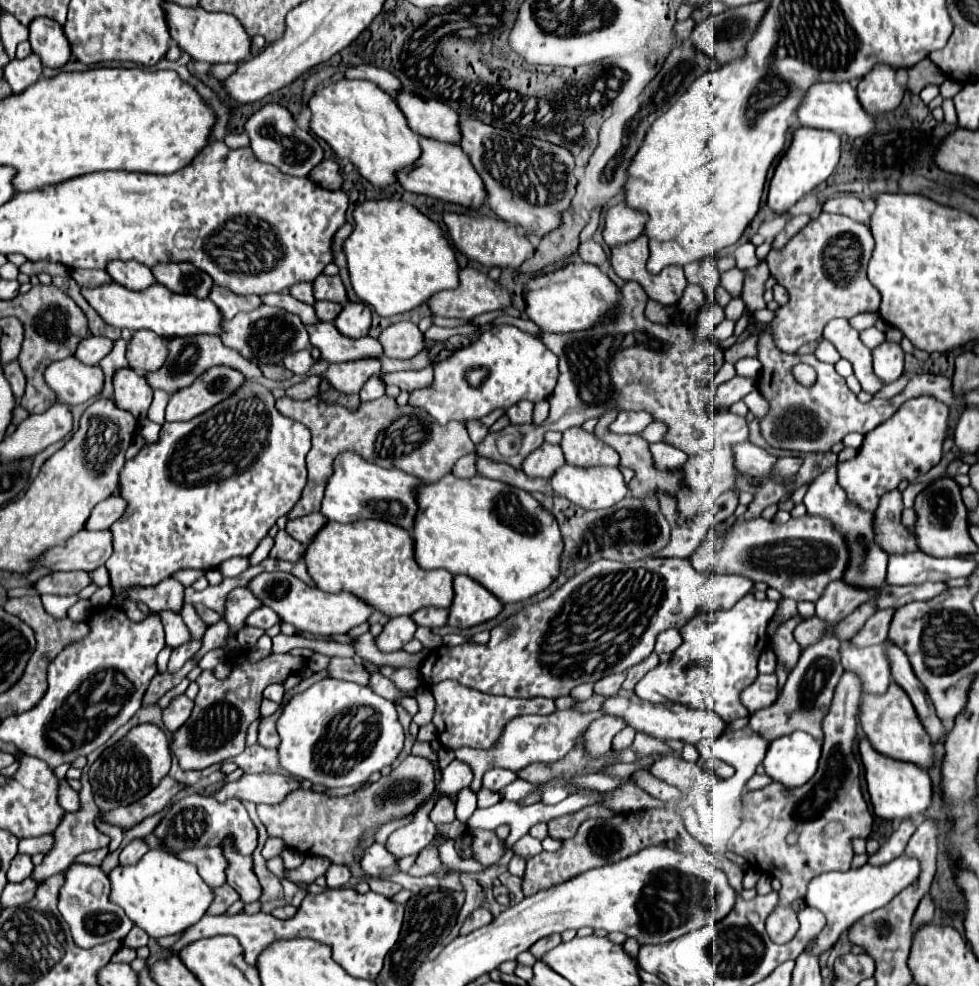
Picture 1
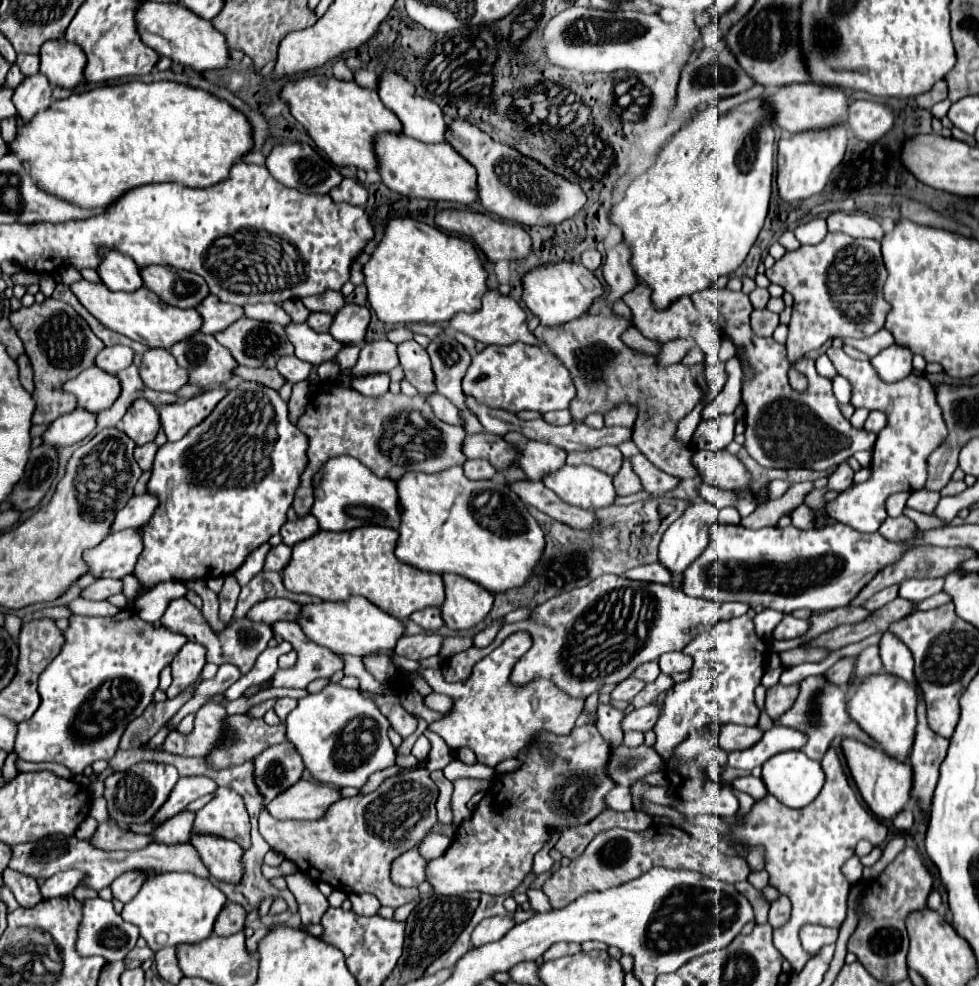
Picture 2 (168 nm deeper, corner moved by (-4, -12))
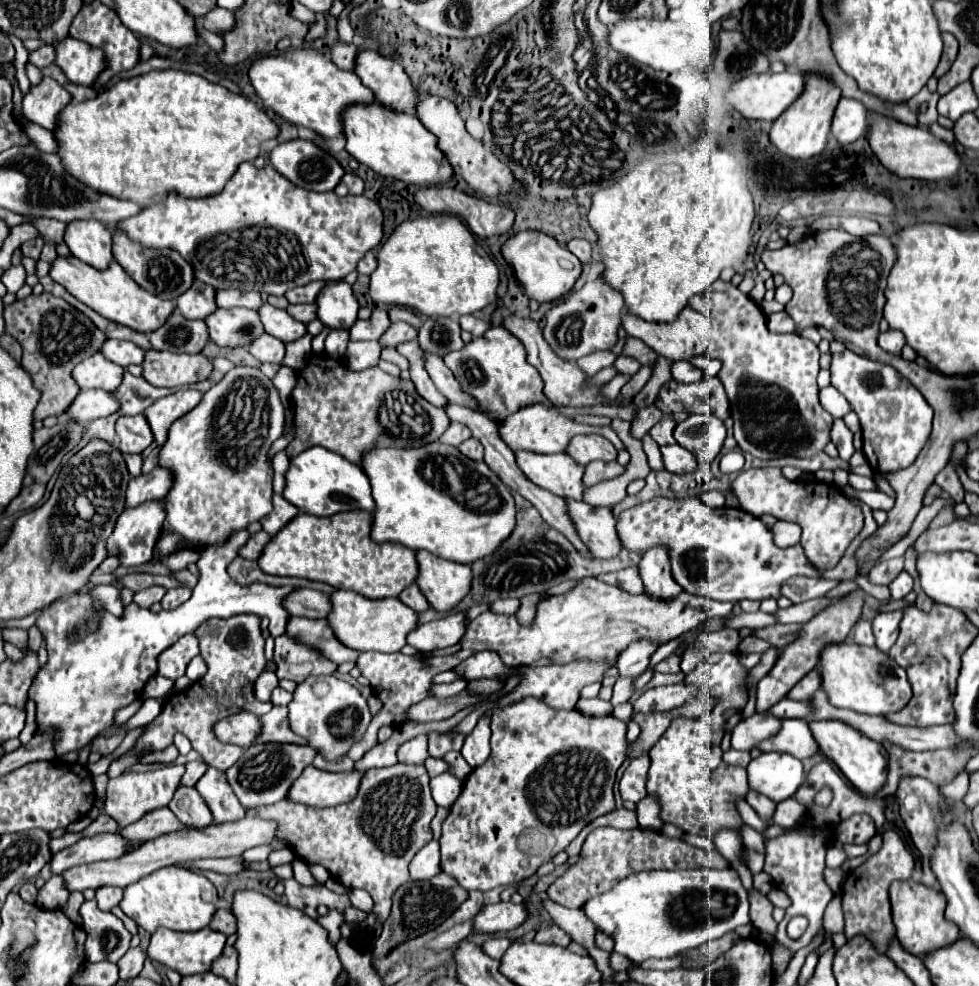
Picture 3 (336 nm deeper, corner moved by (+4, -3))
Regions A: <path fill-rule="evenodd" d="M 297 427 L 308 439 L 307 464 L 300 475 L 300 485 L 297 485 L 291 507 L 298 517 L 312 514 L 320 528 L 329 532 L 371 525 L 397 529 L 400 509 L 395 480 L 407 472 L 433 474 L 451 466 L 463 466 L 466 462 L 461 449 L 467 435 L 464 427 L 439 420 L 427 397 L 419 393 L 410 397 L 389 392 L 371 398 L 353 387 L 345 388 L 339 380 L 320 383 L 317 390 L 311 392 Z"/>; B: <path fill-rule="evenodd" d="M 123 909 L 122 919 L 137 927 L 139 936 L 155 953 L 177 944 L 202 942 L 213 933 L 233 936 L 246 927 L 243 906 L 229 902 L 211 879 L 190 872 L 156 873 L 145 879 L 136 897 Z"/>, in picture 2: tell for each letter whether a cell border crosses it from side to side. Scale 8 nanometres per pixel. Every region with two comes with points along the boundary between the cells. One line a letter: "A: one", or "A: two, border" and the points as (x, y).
A: two, border (394, 481), (377, 476), (351, 455), (345, 454), (330, 457), (312, 477), (311, 513)
B: two, border (228, 901), (215, 918), (213, 932)

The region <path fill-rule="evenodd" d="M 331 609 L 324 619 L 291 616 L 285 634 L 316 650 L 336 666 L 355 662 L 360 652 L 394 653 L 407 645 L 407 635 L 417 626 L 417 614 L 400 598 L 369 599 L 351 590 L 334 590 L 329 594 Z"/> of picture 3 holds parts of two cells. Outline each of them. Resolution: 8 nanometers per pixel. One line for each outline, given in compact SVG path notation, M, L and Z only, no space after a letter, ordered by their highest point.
M334 590L329 594L331 609L327 619L334 636L342 645L365 652L394 653L407 645L407 635L417 626L417 614L400 598L369 599L351 590Z
M291 616L287 621L285 634L310 649L316 650L323 658L328 658L336 666L344 662L355 662L360 655L359 651L342 645L334 636L327 619L312 619L300 616Z

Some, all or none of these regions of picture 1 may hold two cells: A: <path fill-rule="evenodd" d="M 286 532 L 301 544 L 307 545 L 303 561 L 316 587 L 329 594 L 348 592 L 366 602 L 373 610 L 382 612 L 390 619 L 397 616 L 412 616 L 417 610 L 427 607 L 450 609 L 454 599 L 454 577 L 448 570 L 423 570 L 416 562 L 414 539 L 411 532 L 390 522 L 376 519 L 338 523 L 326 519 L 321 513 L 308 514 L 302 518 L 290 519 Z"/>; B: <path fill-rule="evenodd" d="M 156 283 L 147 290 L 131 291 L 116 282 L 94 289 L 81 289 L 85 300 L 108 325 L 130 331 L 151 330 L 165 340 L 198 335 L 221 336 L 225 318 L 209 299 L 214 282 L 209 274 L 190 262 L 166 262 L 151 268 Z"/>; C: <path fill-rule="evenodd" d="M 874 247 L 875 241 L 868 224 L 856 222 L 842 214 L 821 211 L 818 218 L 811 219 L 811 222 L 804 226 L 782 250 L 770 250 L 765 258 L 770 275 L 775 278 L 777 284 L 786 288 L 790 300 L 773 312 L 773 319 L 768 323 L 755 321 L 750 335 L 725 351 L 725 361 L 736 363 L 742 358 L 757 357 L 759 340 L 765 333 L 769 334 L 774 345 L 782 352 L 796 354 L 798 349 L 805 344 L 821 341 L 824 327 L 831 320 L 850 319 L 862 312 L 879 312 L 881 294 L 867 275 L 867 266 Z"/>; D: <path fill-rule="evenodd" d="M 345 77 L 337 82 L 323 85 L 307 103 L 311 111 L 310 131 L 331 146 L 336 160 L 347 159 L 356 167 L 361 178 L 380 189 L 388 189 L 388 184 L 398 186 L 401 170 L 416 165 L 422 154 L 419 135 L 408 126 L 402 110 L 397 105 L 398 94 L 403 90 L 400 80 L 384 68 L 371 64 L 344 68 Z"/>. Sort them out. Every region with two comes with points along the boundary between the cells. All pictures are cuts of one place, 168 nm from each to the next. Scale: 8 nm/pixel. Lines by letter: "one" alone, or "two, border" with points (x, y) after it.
A: two, border (329, 521), (315, 534), (308, 545)
B: two, border (156, 283), (159, 282), (176, 293), (190, 294), (198, 298), (208, 298)
C: one
D: two, border (345, 78), (371, 80), (395, 100)

